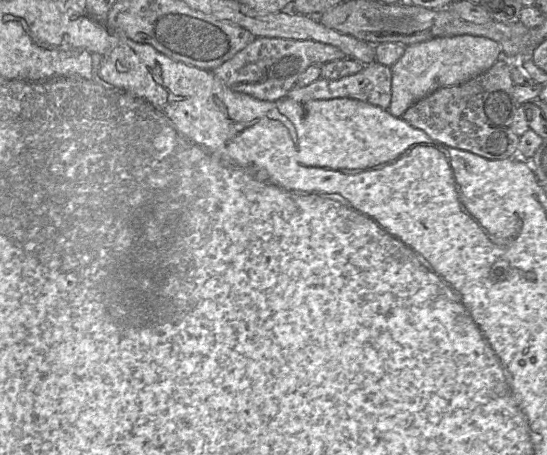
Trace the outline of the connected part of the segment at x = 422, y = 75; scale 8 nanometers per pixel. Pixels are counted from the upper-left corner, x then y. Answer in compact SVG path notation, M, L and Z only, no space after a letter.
M468 34L437 37L407 46L403 56L391 66L392 94L387 111L393 117L402 117L417 101L439 89L471 80L489 70L502 56L505 55L501 46L494 40Z

